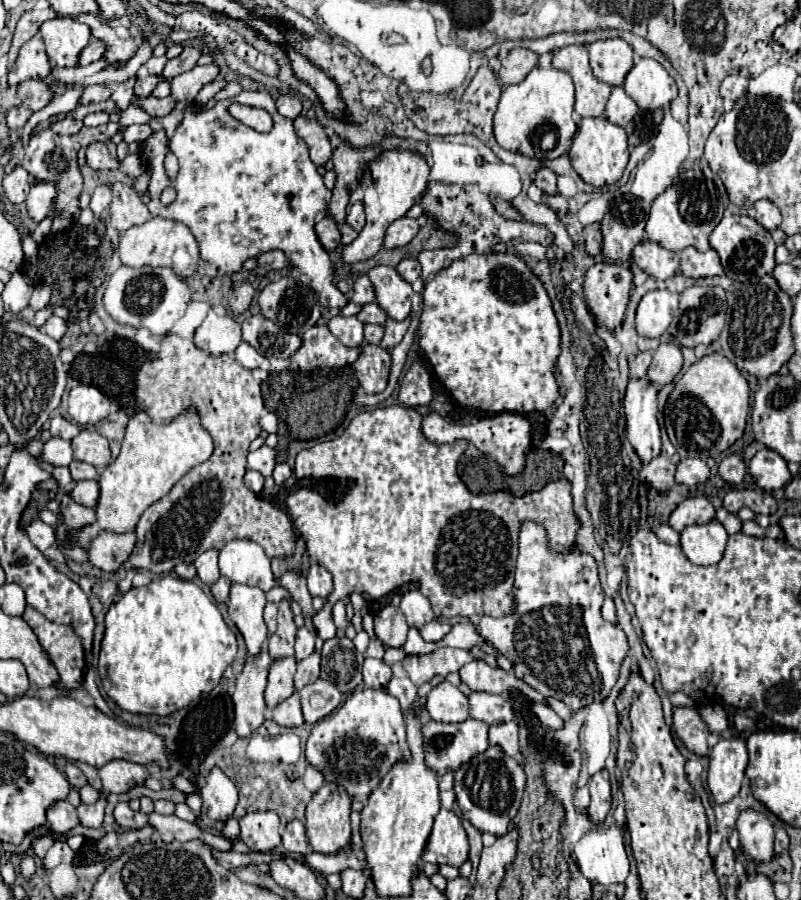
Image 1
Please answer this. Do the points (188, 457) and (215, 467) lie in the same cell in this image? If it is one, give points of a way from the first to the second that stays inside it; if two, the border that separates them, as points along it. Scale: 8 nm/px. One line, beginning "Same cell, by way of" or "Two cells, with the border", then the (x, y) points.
Two cells, with the border (169, 492), (174, 487), (174, 484), (179, 482), (194, 466), (203, 464), (213, 454), (212, 437), (204, 430), (200, 420)

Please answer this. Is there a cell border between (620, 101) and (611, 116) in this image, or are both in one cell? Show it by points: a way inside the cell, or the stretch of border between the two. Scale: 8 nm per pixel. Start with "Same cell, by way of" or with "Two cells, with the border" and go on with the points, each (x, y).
Same cell, by way of (618, 114)

